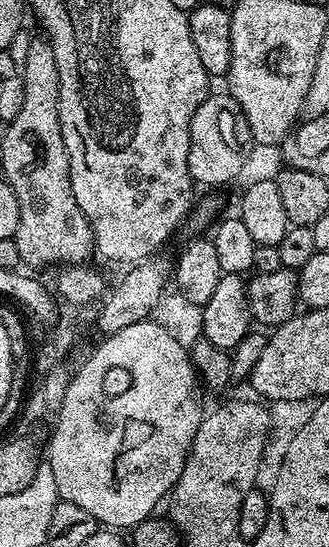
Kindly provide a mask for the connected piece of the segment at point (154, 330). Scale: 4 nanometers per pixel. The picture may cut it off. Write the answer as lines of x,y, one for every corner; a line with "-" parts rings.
153,319
141,320
134,326
127,326
116,334
106,336
71,378
63,394
62,405
56,411
58,421
55,422
54,433
50,436
48,462
52,466
52,475
56,477
59,500
67,500
76,506
81,506
87,514
92,514
92,518
98,520
99,525
110,530
123,530
122,528
133,530
140,522
151,519
155,515
154,507
161,500
163,503
169,497
175,482
180,478
194,435
202,421
204,407
202,408
201,402
198,401
198,388
200,389
200,381
195,373
194,363
190,361
188,348
176,342
175,338
172,338
168,331
156,324

